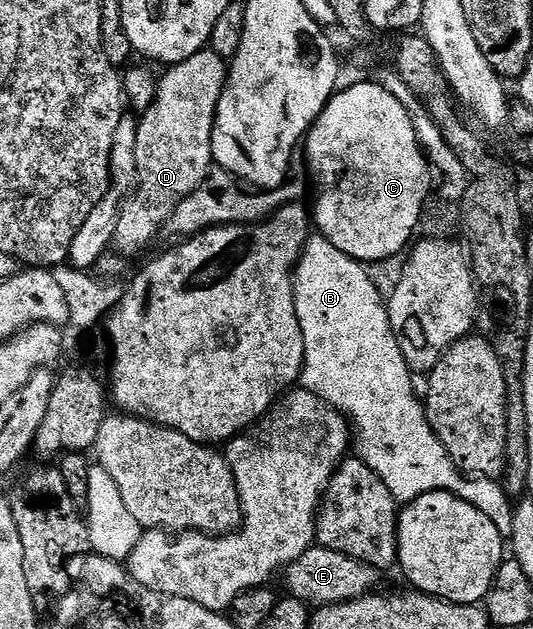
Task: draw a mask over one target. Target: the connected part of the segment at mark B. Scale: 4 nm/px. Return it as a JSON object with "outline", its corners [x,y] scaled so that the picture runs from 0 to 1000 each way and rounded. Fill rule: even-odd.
{"outline":[[[583,375],[567,394],[567,410],[552,429],[552,474],[555,501],[570,533],[570,577],[563,601],[565,617],[580,618],[606,631],[627,649],[649,658],[659,677],[668,684],[668,701],[679,706],[675,725],[696,739],[717,765],[735,781],[741,797],[767,800],[788,787],[833,777],[872,792],[931,831],[946,851],[961,844],[966,804],[959,785],[919,755],[876,755],[863,749],[837,703],[803,661],[801,645],[788,625],[777,620],[773,588],[762,574],[756,544],[732,512],[726,474],[717,472],[705,448],[681,417],[657,409],[638,393],[630,393],[614,377]]]}

